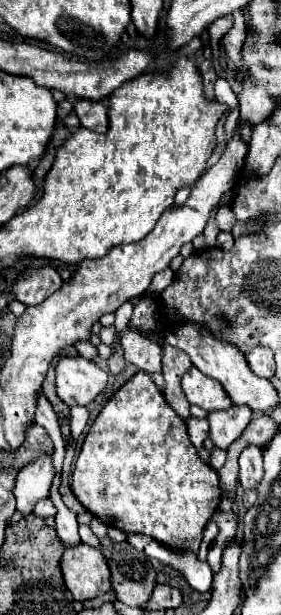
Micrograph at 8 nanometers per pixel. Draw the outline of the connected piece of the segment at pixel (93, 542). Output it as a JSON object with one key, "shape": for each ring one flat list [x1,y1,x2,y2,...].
{"shape":[[79,525,79,535,82,543,89,544,97,549,101,549,101,543,91,531,89,525]]}

